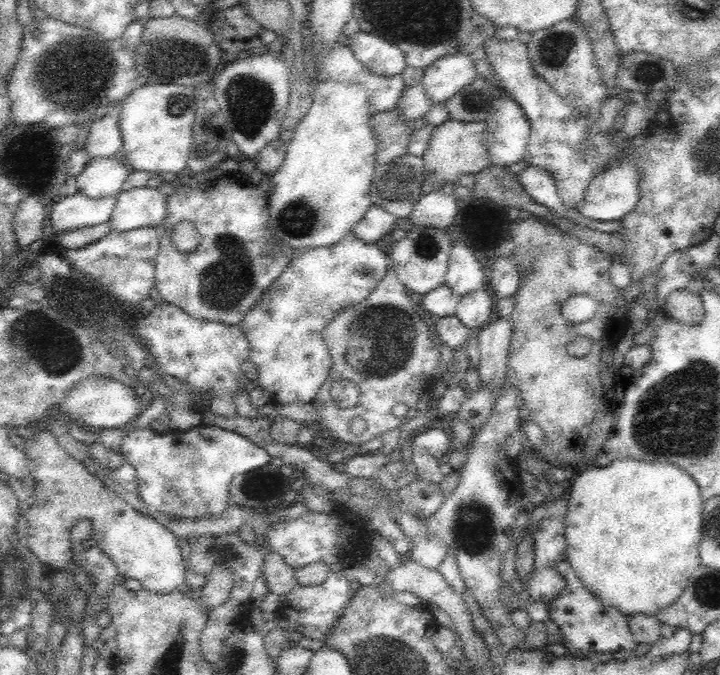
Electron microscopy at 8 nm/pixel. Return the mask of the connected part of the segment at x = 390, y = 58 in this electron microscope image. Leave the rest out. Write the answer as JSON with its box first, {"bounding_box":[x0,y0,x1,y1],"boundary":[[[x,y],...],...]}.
{"bounding_box":[344,31,407,77],"boundary":[[[358,31],[344,40],[350,47],[353,57],[372,74],[396,77],[407,68],[404,53],[391,42],[386,42],[375,34]]]}

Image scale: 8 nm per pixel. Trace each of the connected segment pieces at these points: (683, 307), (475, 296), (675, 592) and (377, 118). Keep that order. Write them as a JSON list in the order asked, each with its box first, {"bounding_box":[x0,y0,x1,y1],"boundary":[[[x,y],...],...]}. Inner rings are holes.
[{"bounding_box":[663,289,704,325],"boundary":[[[688,289],[672,292],[663,305],[663,312],[682,325],[698,325],[704,320],[704,304],[700,294]]]},{"bounding_box":[455,287,496,331],"boundary":[[[486,287],[462,297],[455,315],[466,328],[478,331],[490,323],[494,306],[496,299],[492,291]]]},{"bounding_box":[563,458,703,614],"boundary":[[[620,458],[604,467],[579,469],[572,477],[567,513],[563,519],[565,555],[573,573],[594,596],[622,614],[658,614],[672,606],[686,588],[689,576],[700,566],[703,502],[692,478],[669,462]]]},{"bounding_box":[367,110,412,164],"boundary":[[[399,110],[376,112],[367,121],[376,143],[377,164],[388,164],[407,153],[412,129],[408,120],[399,114]]]}]

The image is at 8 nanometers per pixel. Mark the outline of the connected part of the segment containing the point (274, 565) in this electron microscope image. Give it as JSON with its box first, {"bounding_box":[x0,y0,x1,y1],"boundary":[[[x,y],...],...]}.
{"bounding_box":[262,551,297,594],"boundary":[[[273,551],[263,560],[262,575],[266,577],[269,592],[288,594],[297,585],[295,568],[288,567],[284,559]]]}

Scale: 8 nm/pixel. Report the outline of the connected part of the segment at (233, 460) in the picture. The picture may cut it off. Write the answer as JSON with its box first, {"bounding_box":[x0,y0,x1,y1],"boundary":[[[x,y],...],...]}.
{"bounding_box":[120,426,273,518],"boundary":[[[194,426],[190,430],[168,429],[158,433],[138,428],[124,436],[120,454],[135,468],[140,497],[158,512],[176,518],[218,516],[230,506],[228,486],[237,474],[273,462],[256,443],[235,431],[218,426]]]}

